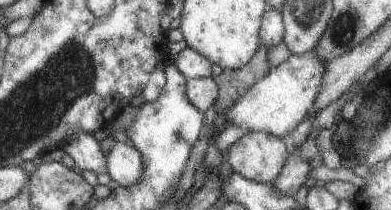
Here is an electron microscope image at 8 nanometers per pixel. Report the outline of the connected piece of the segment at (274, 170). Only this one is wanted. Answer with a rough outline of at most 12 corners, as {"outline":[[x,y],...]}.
{"outline":[[249,131],[228,150],[234,172],[273,184],[288,157],[279,137]]}

